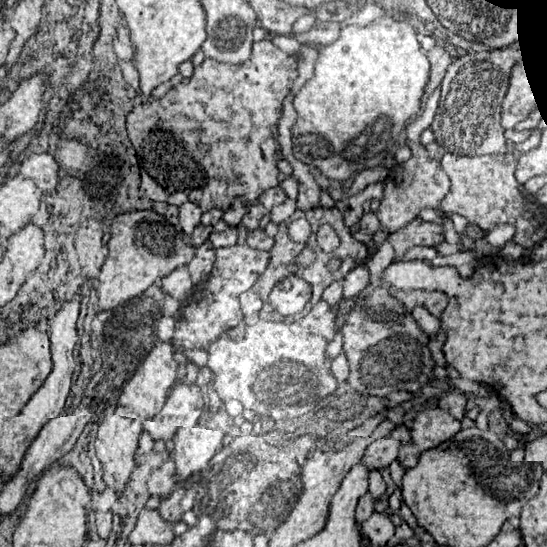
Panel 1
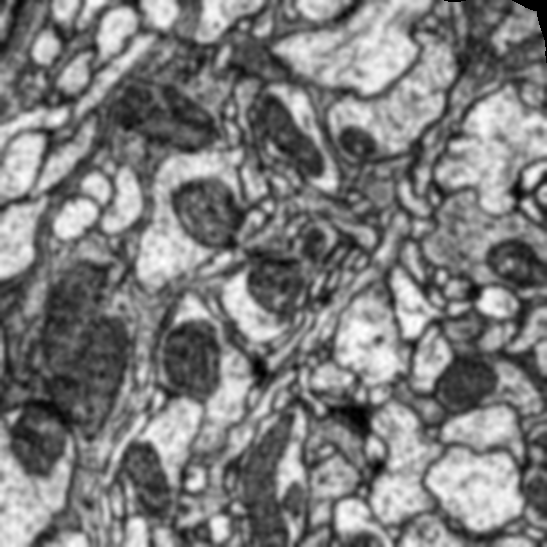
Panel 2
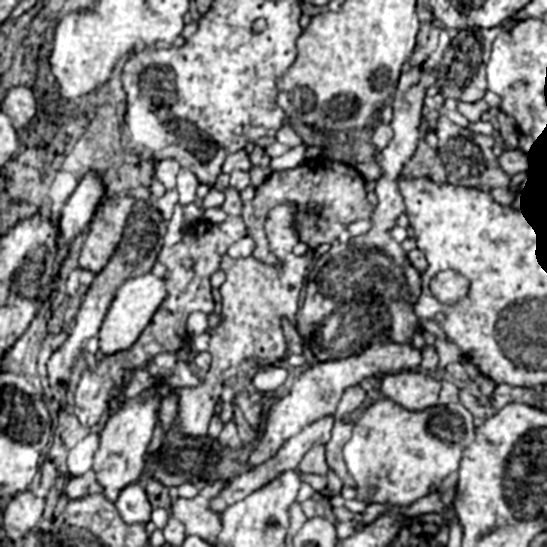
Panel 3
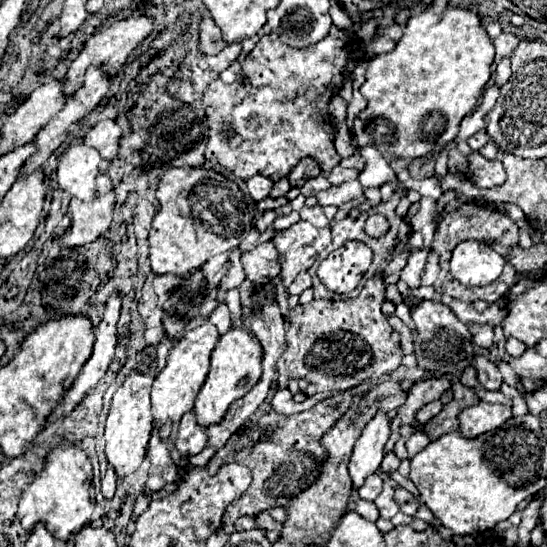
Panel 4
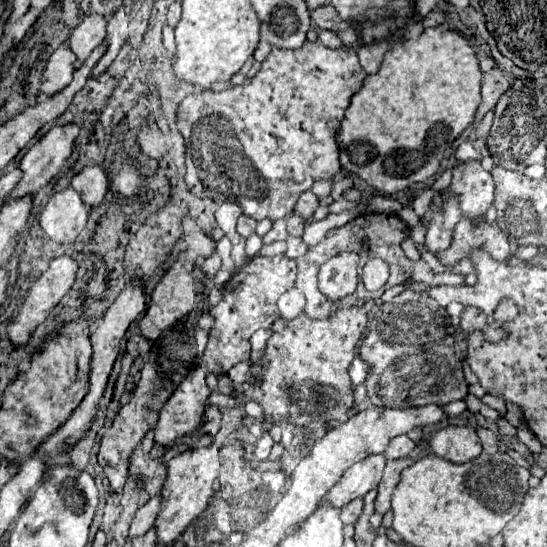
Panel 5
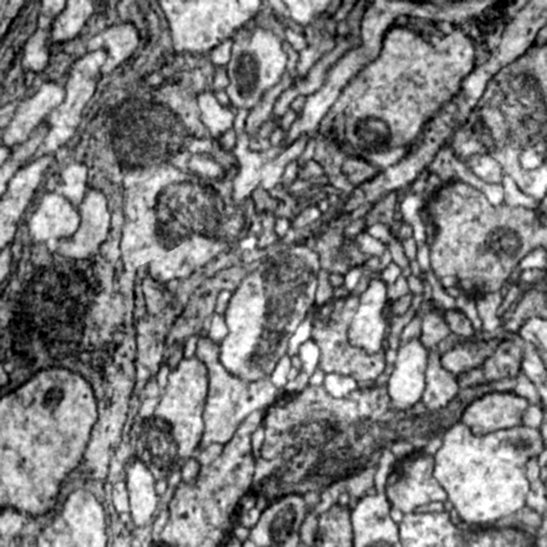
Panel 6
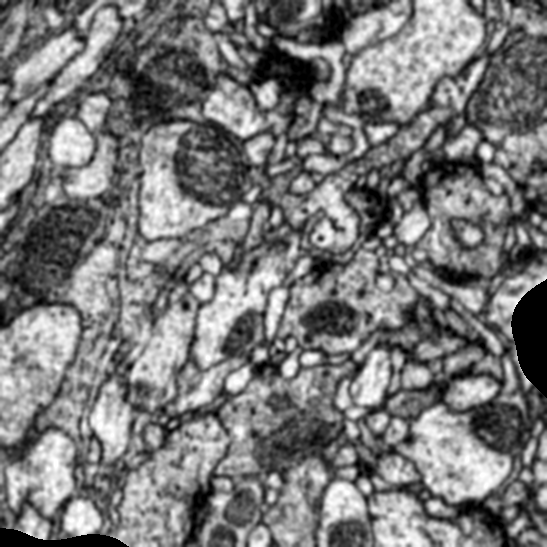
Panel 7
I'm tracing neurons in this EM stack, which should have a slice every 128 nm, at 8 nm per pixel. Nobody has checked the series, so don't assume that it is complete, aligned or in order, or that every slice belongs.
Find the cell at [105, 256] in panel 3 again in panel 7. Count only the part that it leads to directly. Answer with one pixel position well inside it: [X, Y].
[192, 173]

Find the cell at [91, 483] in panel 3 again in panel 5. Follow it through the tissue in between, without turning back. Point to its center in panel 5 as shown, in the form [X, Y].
[148, 545]

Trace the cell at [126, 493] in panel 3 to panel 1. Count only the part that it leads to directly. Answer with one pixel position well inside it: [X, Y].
[151, 528]

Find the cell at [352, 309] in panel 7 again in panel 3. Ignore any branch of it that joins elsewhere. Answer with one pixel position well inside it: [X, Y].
[256, 298]

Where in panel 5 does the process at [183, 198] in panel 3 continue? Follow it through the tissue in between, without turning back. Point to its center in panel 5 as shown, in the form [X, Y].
[246, 226]

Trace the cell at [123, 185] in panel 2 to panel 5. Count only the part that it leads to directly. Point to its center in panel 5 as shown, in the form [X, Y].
[51, 288]

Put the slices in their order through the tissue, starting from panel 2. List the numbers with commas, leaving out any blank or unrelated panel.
2, 6, 7, 4, 1, 5, 3

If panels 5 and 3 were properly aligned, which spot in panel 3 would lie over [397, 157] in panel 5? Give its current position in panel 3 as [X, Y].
[341, 105]

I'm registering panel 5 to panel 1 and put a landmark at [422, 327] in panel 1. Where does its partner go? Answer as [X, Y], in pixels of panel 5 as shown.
[456, 344]

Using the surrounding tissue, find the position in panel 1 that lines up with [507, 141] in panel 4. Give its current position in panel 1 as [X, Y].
[447, 151]

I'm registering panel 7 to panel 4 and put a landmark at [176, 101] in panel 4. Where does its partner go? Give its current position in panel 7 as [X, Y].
[165, 68]

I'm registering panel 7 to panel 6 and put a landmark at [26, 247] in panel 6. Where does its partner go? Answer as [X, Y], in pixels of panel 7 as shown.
[47, 177]

